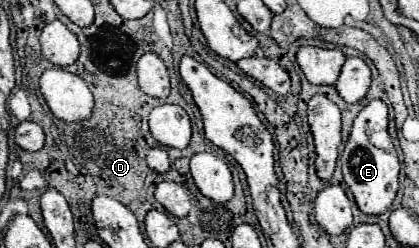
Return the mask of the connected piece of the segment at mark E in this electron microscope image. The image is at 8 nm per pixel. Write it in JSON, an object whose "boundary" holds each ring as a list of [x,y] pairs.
{"boundary":[[[379,98],[371,100],[361,108],[357,118],[353,120],[351,134],[341,152],[343,180],[355,196],[355,204],[365,214],[383,214],[389,210],[395,194],[397,194],[397,174],[399,174],[399,158],[397,150],[387,132],[387,104]]]}

